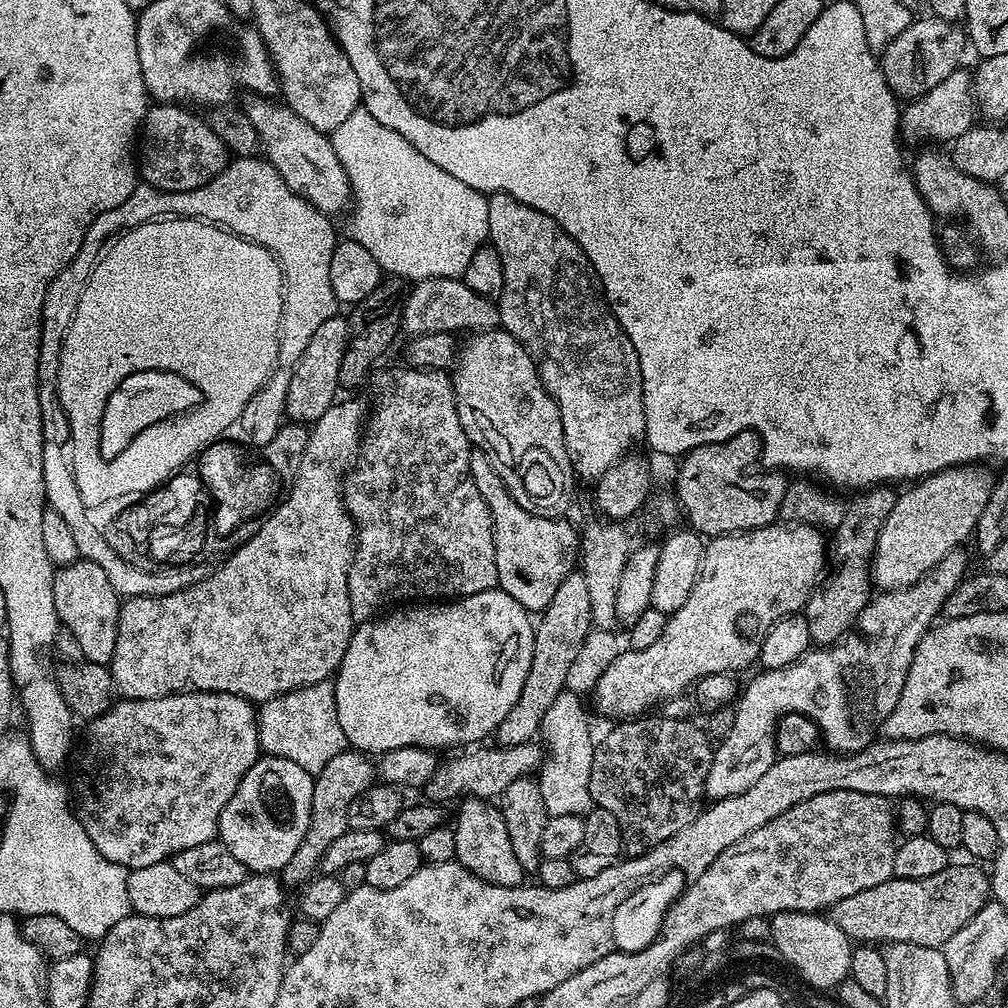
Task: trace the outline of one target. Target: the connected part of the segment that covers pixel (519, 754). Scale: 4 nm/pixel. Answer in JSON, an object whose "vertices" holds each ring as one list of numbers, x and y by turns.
{"vertices":[[533,742,530,744,522,744,520,746,510,746,509,748,501,748,499,746,491,746,492,748,484,748,488,746,476,746,473,747,471,750,464,750,461,751,459,754,461,756,456,756,453,760,448,760,441,763,435,770,432,777,427,782,426,785,426,793,428,792,427,799,432,802,445,802,444,800,453,800,453,802,459,801,461,798,470,797,470,796,479,796,481,800,492,800,493,798,498,798,502,793,506,790,506,786,510,786,510,782,514,782,520,776,526,776,532,773,535,773,537,769,539,769,542,763,542,751,540,752,539,743]]}

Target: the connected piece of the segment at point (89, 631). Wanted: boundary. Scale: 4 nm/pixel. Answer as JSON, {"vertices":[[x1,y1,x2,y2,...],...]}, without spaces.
{"vertices":[[83,558,56,568,54,578,54,610,58,610,60,623,72,632,82,646,89,661,111,665,114,648,118,642,118,622,122,597,110,586,106,570,98,562]]}

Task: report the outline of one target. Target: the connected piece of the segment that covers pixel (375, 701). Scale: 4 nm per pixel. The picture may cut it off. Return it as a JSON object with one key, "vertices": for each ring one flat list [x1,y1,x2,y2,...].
{"vertices":[[499,587,491,588,488,592,479,592,473,596,466,596,463,598,452,598,447,602,416,602,411,606,400,606,397,612,389,611,387,614,377,615,371,620,365,620,355,625,352,637,348,643,348,649,346,654,342,658,340,667,334,676,334,683,336,685,336,709,338,710,338,722,342,725,342,734,344,735,345,741,355,751,363,752,365,754,379,754,381,752,389,752,390,750,398,750,402,746,418,746,419,748,431,748,433,750,441,750,440,748,456,748,459,749,461,746,476,746,484,740,493,735,498,726,498,722,502,722,502,718,506,718,506,714,510,714,510,706,514,706,518,702,518,694,522,694,522,686,526,682,526,674,530,674,530,658,534,654,534,634,536,633,534,627,533,617,530,615,527,608,522,607,518,602,514,602,514,598,510,598,510,594,500,591]]}

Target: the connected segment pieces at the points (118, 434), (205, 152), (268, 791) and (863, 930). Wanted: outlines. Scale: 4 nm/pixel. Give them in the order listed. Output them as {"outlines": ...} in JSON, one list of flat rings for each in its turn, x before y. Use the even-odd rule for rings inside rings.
{"outlines":[[[134,374,126,378,112,394,106,416,98,428,98,458,102,462,124,458,128,450,138,444,138,438,146,438,148,432,158,430,158,418,162,414,178,414,180,408,198,406,201,392,194,382,186,382,174,374]],[[157,103,149,107,138,144,138,172,143,183,163,192,182,193,209,183,227,167,225,144,202,116,192,112,183,105]],[[261,755,260,759,246,770,246,778,238,786,234,798,226,802,226,806,220,815,220,830,218,838,242,862,242,866,248,868,252,874,276,874,280,869,294,858,294,854,301,844,302,838,306,838,306,830,310,826,310,802,314,794,312,781,313,773,302,770,294,762,277,756]],[[949,863,947,868,939,868,929,876,919,880,893,878,870,890,858,890,842,902,834,902,830,918,848,935,853,942,875,942,877,945,913,944,927,948,943,949,944,943,978,910,982,910,990,900,990,880,983,867,975,863],[877,940,877,941,874,941]]]}

